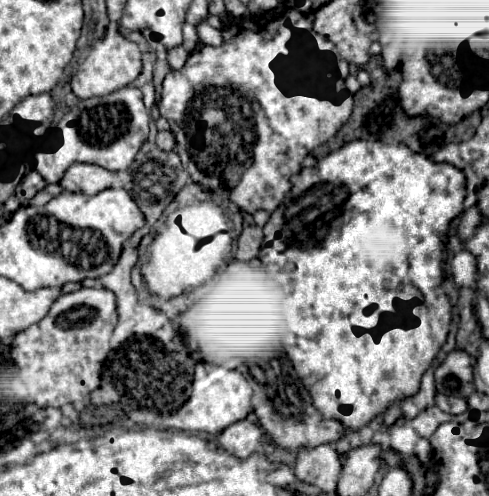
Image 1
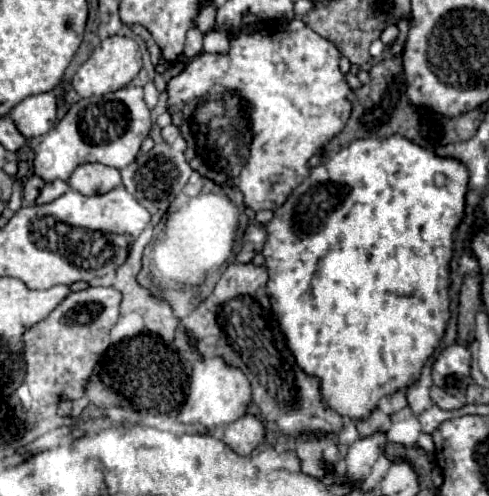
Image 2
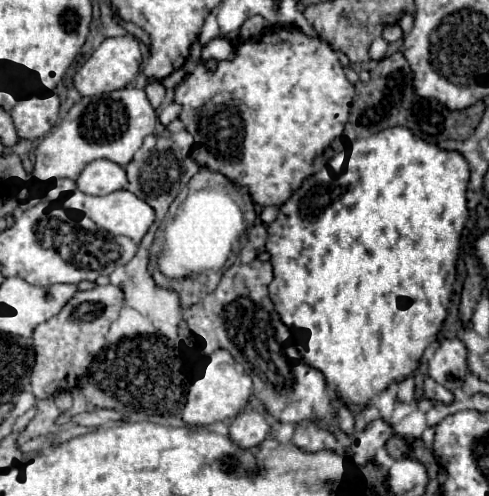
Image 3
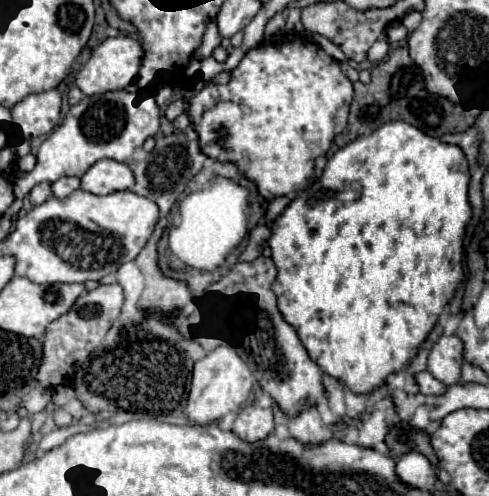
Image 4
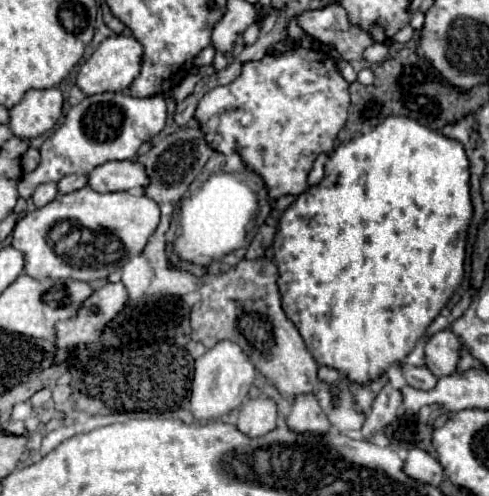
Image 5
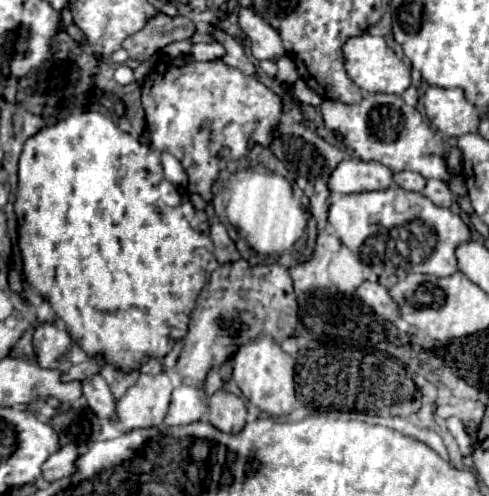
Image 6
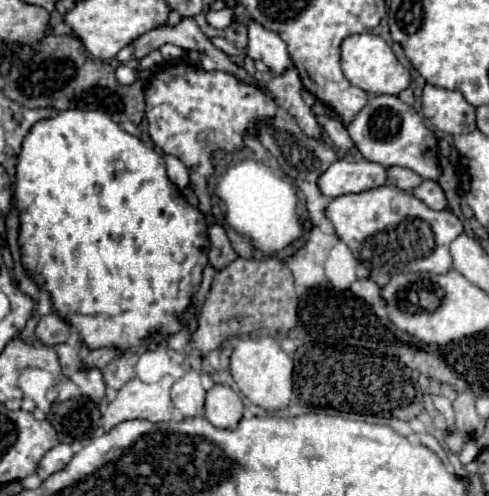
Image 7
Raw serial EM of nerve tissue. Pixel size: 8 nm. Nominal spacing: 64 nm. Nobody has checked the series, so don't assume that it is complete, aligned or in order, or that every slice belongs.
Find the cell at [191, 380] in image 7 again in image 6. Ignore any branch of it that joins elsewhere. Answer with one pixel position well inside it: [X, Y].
[185, 402]

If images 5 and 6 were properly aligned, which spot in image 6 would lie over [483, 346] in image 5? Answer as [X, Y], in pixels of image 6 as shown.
[5, 346]

